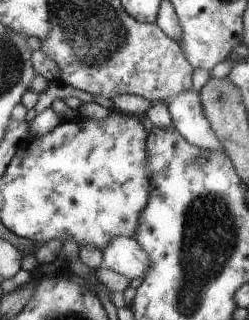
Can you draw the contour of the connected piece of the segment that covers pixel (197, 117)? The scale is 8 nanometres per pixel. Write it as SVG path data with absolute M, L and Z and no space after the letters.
M197 86L172 96L167 110L171 115L171 124L178 134L183 135L186 142L208 152L223 152L220 140L212 132L208 120L204 118Z

